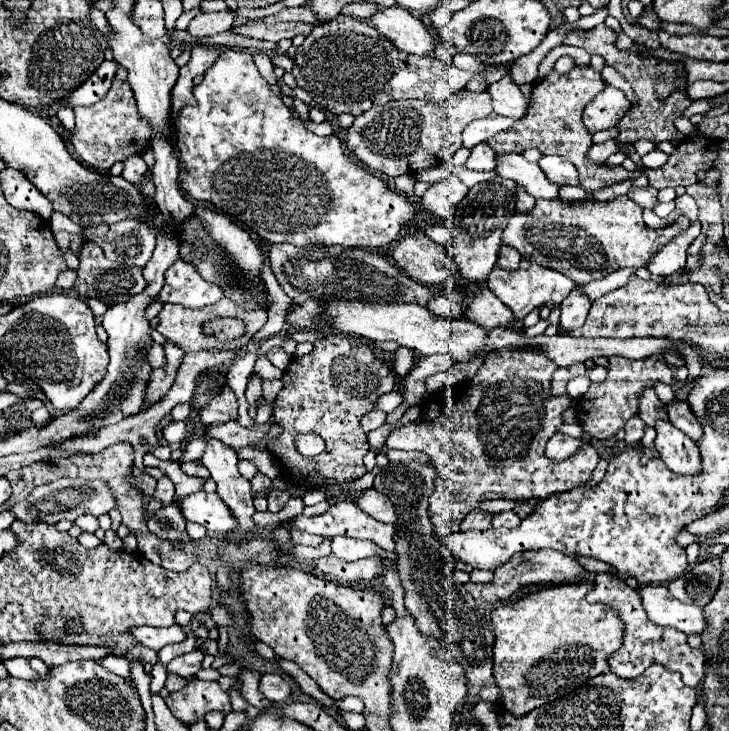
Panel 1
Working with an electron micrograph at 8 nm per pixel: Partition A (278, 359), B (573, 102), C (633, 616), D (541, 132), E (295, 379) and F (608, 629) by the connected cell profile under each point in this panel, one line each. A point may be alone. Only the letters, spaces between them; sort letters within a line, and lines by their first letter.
A
B D
C
E
F

